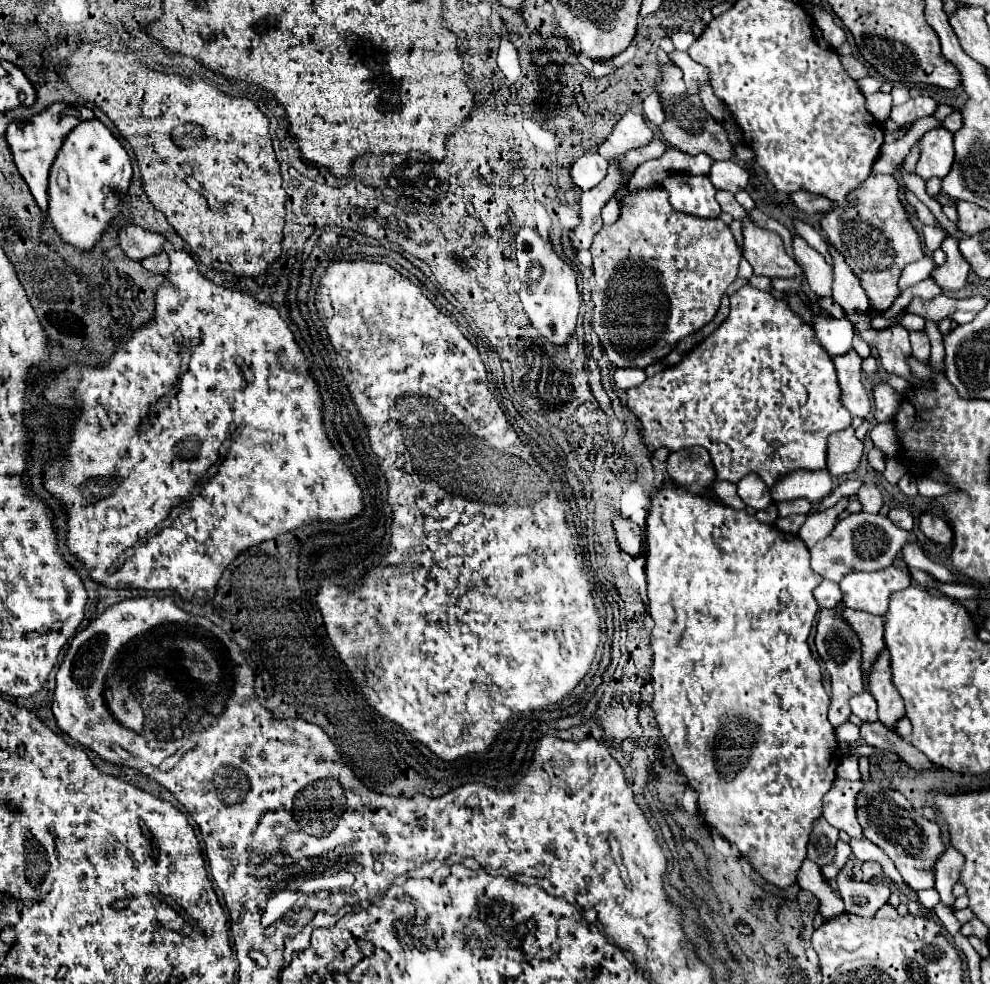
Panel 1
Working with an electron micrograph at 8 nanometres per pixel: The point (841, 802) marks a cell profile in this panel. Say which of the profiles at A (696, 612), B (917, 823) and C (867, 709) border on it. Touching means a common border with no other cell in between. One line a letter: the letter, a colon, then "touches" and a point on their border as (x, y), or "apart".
A: touches (824, 795)
B: touches (855, 810)
C: apart

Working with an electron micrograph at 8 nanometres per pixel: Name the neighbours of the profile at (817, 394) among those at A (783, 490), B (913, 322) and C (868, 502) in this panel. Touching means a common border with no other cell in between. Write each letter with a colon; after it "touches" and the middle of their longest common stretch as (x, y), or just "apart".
A: touches (794, 471)
B: apart
C: apart

